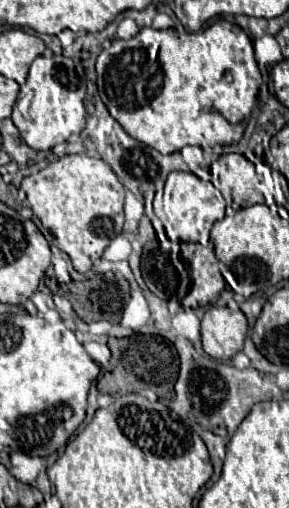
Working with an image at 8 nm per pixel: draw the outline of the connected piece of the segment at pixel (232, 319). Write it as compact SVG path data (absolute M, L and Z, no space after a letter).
M212 306L202 318L202 346L204 352L216 360L230 360L242 350L248 332L246 316L230 308Z

